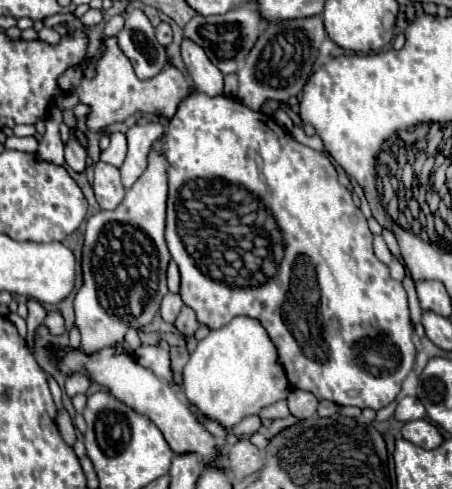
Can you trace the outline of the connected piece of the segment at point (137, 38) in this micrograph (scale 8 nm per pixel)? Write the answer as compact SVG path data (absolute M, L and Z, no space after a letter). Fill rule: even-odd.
M127 18L127 28L119 32L119 46L129 56L135 74L139 80L149 80L157 76L167 64L167 50L155 40L155 32L149 30L147 36L139 26L133 24L131 18Z

